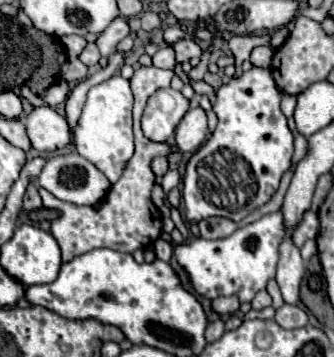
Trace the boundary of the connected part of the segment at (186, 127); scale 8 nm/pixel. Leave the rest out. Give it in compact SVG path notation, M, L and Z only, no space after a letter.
M202 107L190 109L176 127L176 145L186 153L194 153L208 135L208 119Z

